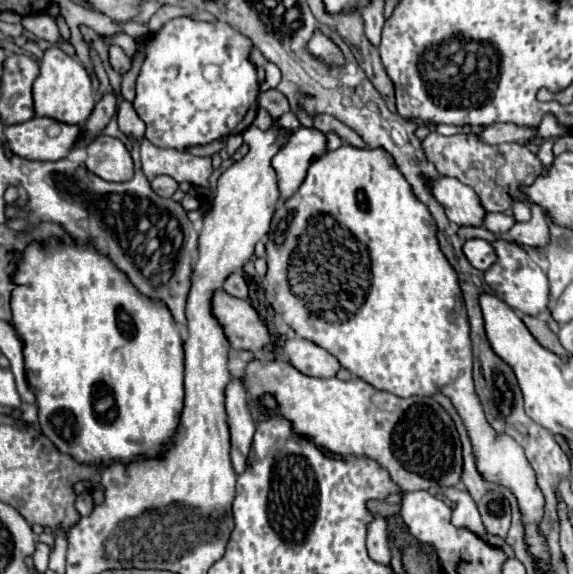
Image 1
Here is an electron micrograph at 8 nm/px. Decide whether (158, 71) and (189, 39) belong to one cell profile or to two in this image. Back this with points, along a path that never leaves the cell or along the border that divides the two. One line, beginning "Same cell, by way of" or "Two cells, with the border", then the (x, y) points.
Same cell, by way of (172, 53)

